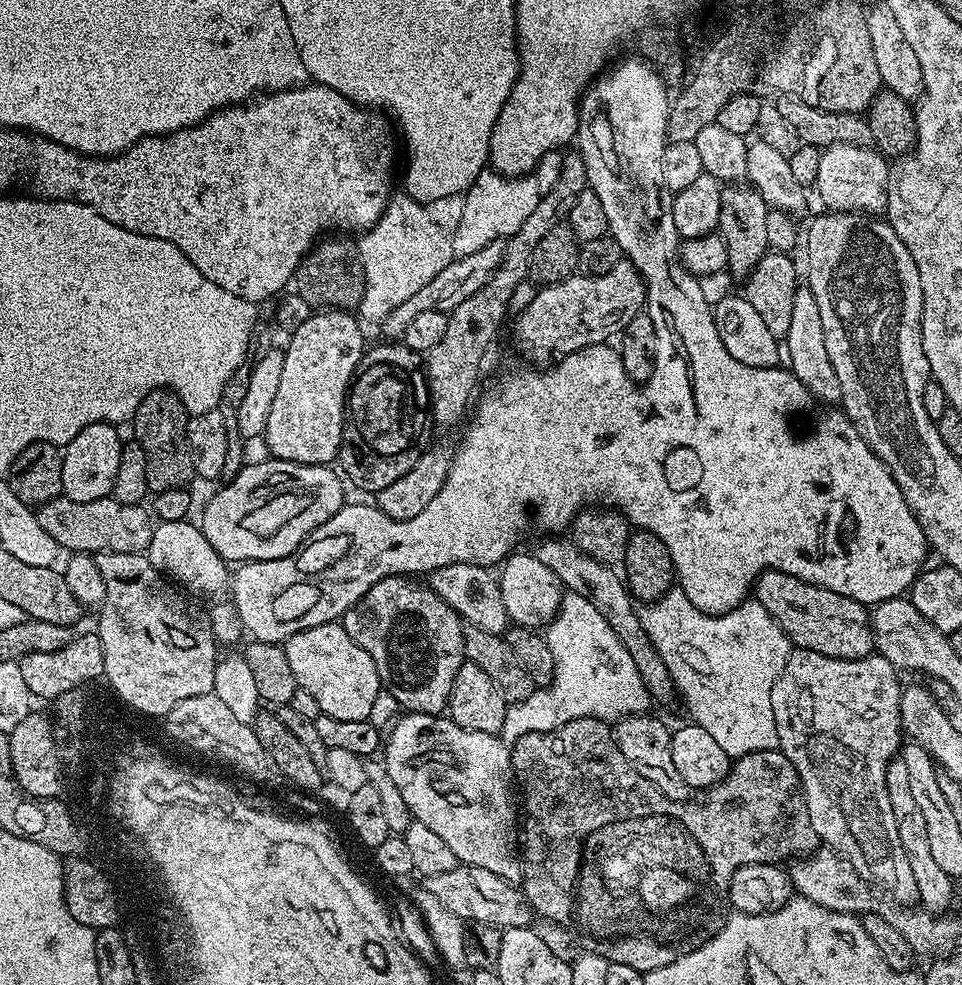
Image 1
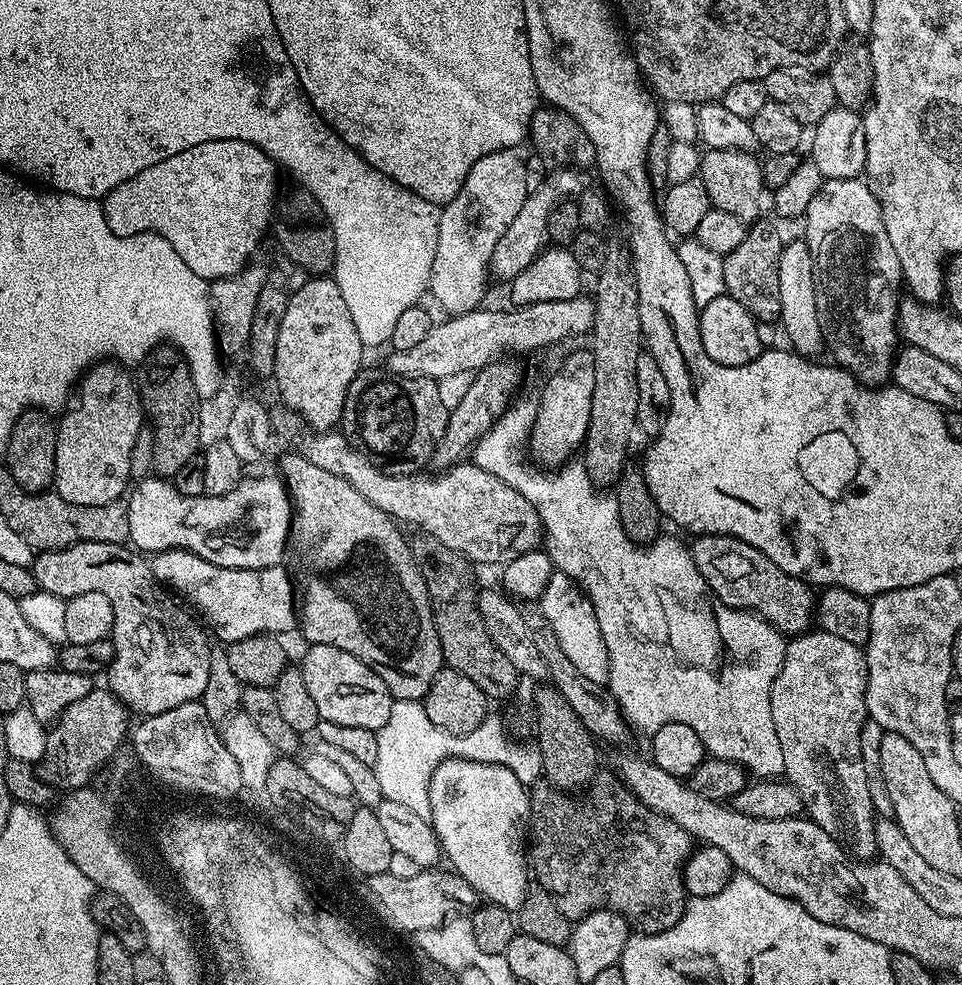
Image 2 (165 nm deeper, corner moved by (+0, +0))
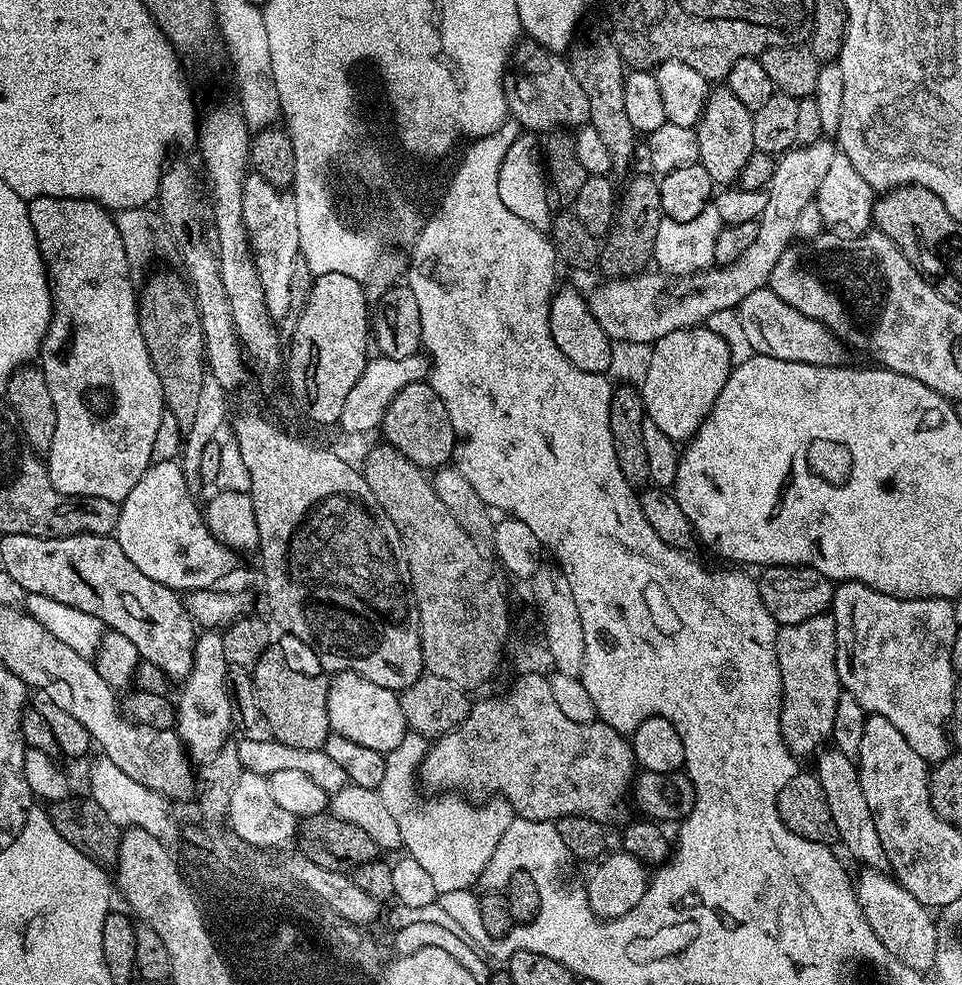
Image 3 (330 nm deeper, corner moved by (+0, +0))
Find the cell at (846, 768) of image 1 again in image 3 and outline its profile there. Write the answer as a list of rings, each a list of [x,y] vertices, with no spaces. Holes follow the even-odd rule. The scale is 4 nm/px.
[[[818,615],[797,625],[781,627],[776,633],[776,657],[784,687],[784,705],[780,711],[784,744],[797,758],[811,757],[829,743],[834,710],[842,695],[836,669],[836,624],[831,615]]]

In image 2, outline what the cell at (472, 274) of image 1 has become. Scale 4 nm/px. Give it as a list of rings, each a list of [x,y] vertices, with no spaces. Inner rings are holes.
[[[571,166],[567,168],[553,167],[549,172],[552,173],[545,178],[544,184],[538,185],[537,188],[535,185],[529,191],[526,202],[522,202],[522,210],[518,210],[518,214],[514,214],[510,226],[504,231],[502,238],[498,238],[490,265],[491,275],[495,279],[497,276],[504,282],[511,282],[516,275],[534,262],[548,240],[548,219],[554,210],[554,206],[565,198],[579,196],[585,188],[589,187],[589,173],[585,169]]]

